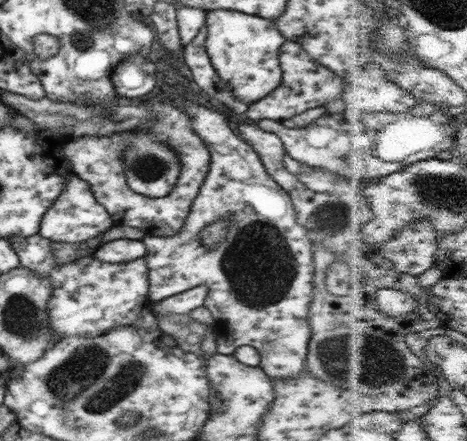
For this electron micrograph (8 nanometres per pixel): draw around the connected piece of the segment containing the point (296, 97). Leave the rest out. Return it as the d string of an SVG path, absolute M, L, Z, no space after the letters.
M285 40L278 55L282 75L285 79L282 80L281 87L249 106L245 112L247 118L257 121L257 123L261 120L282 122L307 111L307 109L321 107L321 105L325 105L325 107L329 105L334 112L339 106L339 99L344 90L342 74L331 71L324 66L324 62L323 67L317 65L309 57L310 55L305 53L301 45L291 40Z

